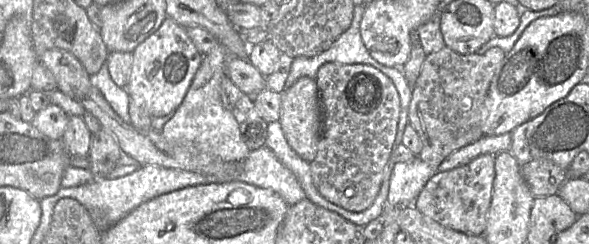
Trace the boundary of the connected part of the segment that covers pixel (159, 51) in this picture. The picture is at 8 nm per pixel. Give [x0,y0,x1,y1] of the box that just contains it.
[126,16,202,118]

